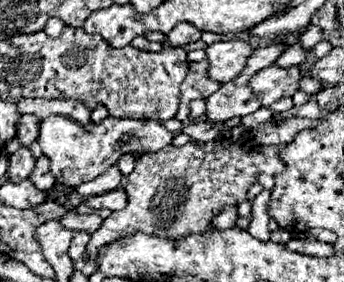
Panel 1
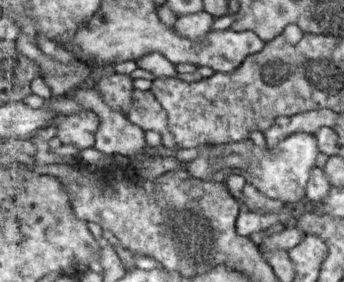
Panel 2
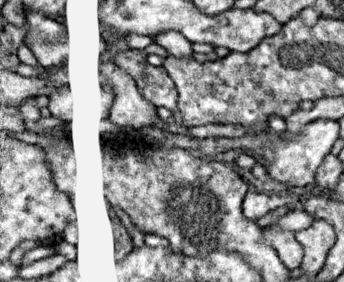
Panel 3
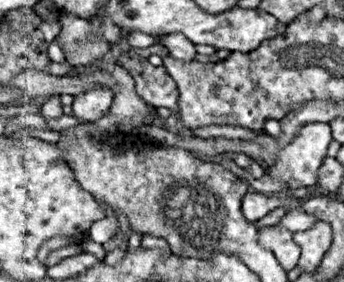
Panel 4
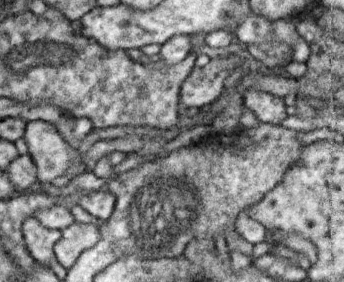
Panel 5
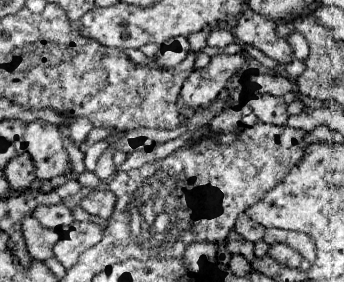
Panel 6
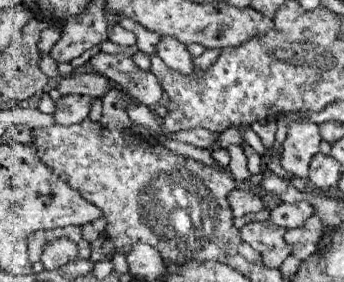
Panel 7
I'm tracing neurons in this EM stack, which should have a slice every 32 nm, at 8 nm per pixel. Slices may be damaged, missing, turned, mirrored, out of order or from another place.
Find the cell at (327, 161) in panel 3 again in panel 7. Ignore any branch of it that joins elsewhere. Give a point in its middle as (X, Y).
(324, 172)

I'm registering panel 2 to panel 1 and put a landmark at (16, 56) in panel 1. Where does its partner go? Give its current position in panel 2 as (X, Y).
(331, 60)

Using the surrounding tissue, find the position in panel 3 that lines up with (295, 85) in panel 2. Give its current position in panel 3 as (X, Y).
(316, 70)

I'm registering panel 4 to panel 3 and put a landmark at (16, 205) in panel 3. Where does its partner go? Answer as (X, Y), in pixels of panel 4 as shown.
(41, 203)

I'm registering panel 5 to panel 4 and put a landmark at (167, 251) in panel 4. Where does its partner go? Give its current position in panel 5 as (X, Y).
(187, 251)

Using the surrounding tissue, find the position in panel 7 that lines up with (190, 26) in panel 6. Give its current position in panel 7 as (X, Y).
(153, 26)

